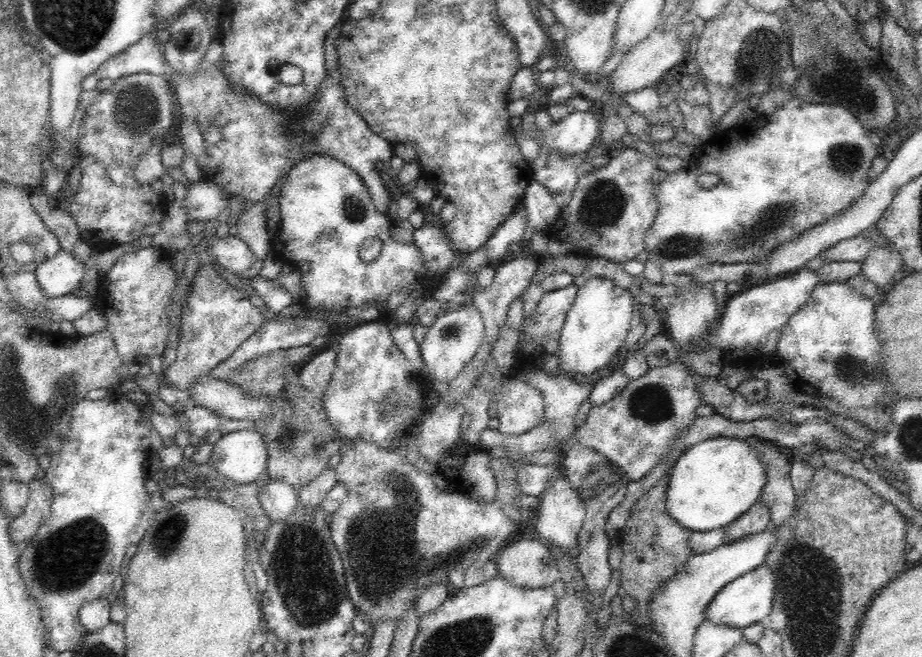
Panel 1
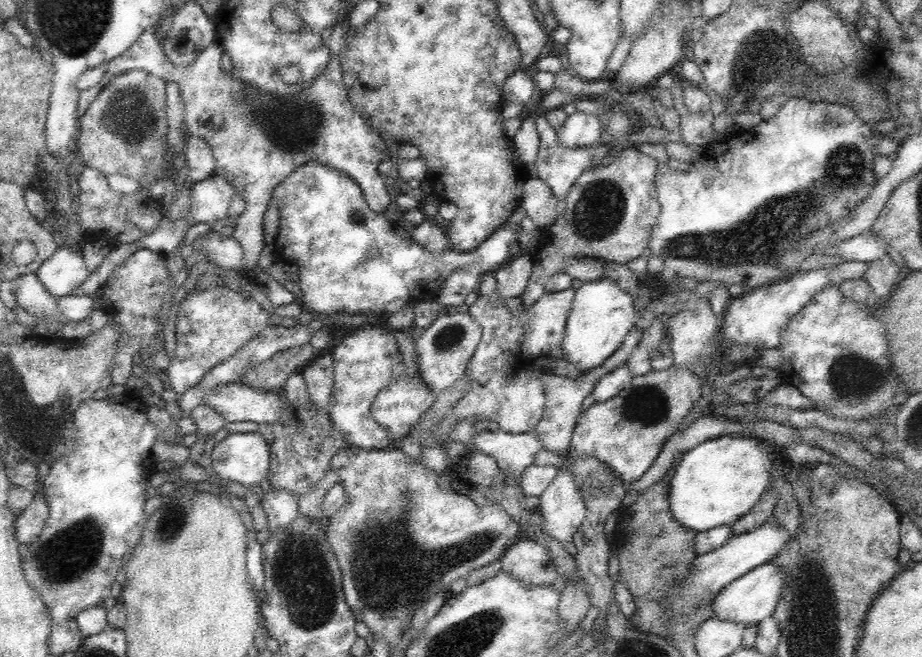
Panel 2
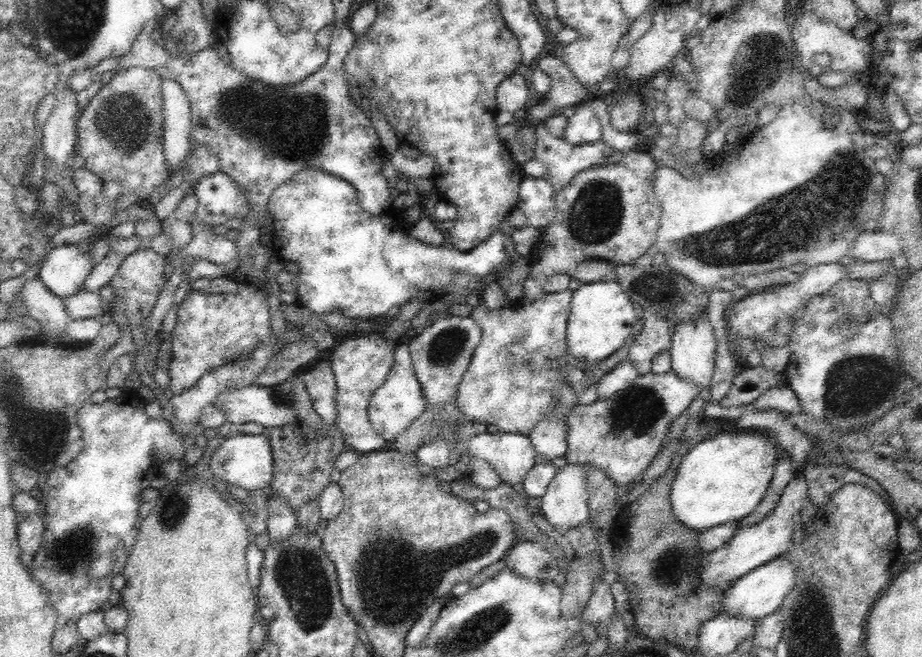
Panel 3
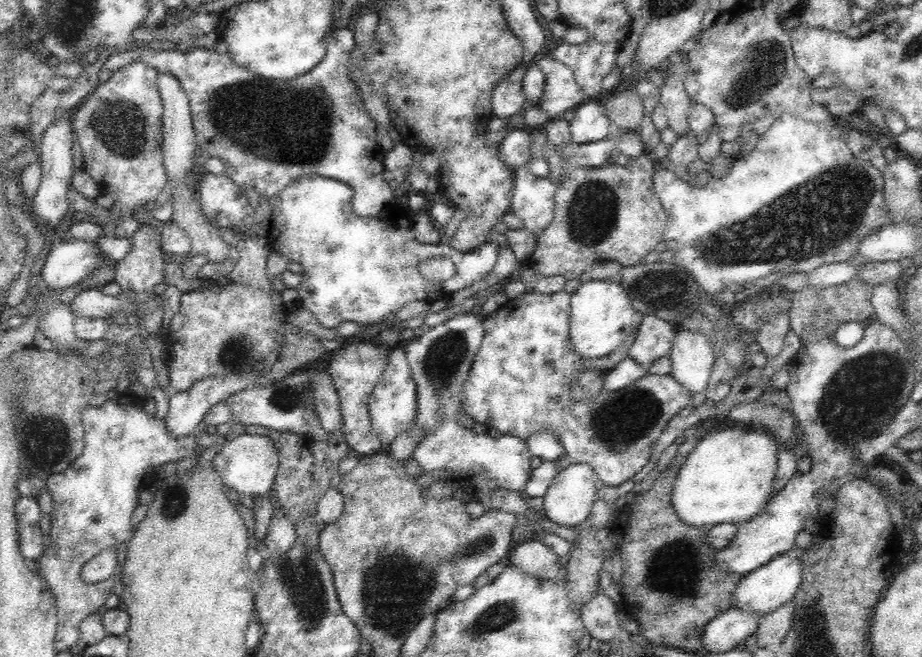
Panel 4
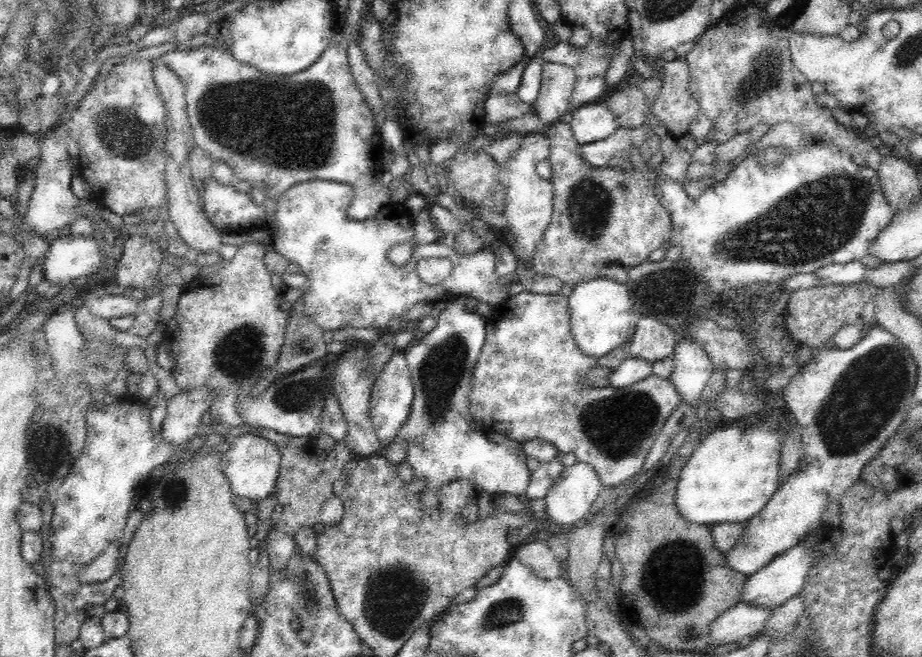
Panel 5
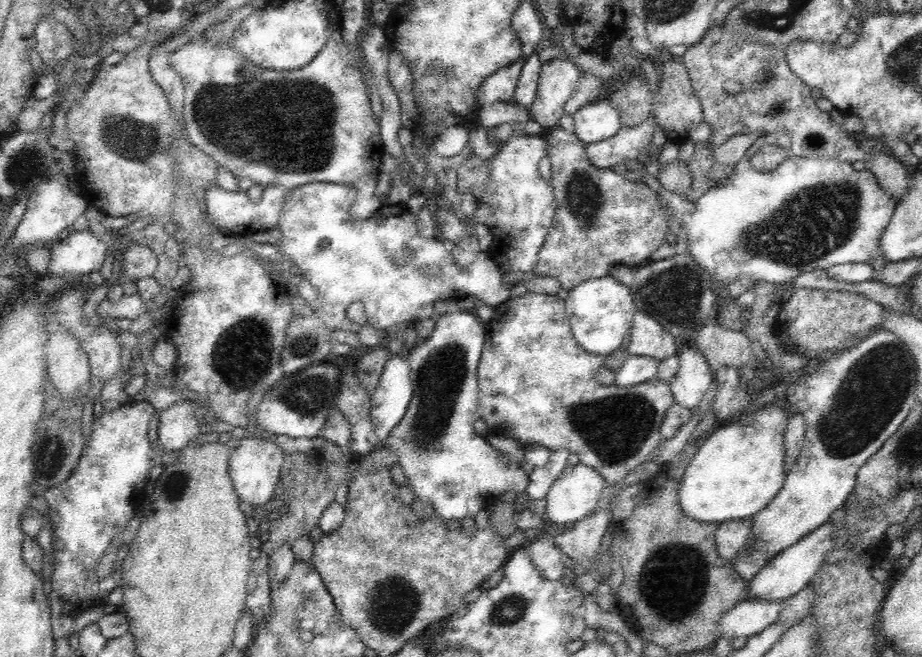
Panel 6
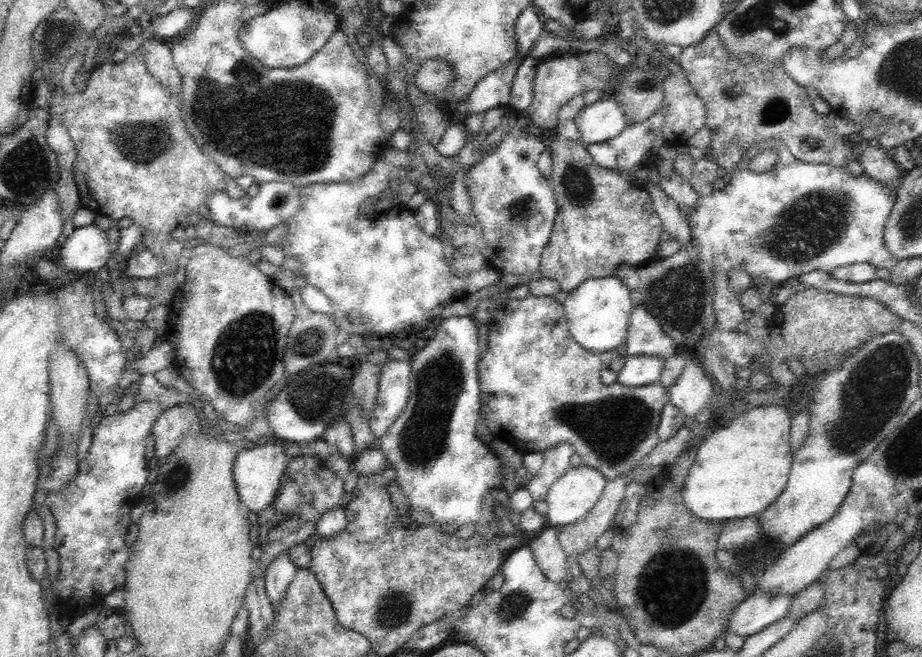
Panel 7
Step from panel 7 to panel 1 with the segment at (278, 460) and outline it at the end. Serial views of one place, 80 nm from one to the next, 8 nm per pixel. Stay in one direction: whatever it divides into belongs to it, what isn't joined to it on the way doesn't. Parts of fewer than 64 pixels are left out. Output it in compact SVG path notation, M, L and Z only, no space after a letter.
M255 428L233 431L221 436L214 444L208 471L231 480L234 485L248 484L265 472L268 454L263 436Z

